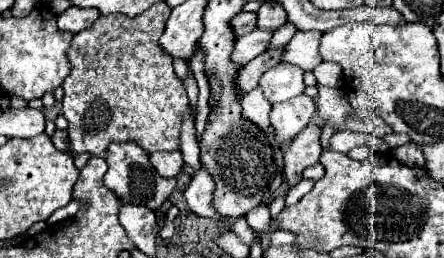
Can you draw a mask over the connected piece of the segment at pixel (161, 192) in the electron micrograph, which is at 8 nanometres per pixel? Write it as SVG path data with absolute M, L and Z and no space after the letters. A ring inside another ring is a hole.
M132 142L110 144L108 146L108 156L104 156L104 158L106 158L106 164L108 164L108 172L104 176L104 186L108 190L112 190L116 196L120 196L124 202L144 204L150 210L158 210L162 206L162 202L176 188L174 178L158 176L158 172L152 168L152 164L148 160L148 152L144 152L144 148L140 148L138 144L132 144Z

